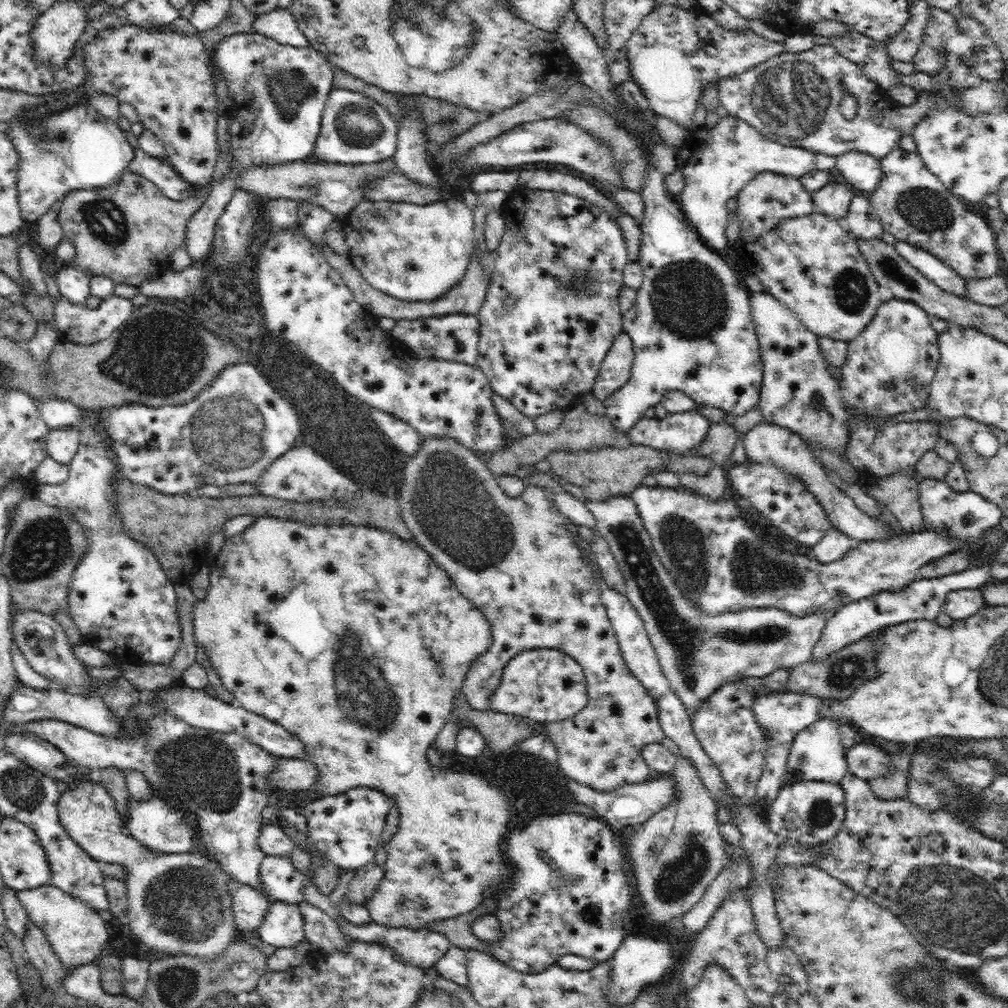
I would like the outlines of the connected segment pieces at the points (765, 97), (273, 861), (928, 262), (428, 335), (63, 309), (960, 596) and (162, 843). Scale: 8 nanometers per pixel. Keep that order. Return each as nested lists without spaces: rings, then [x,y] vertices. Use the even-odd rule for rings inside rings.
[[[832,44],[815,45],[809,51],[798,54],[782,52],[774,58],[760,62],[740,76],[730,76],[716,83],[720,104],[732,116],[746,121],[766,138],[770,138],[784,146],[802,147],[815,153],[823,153],[836,158],[852,150],[871,154],[882,159],[898,148],[898,140],[902,136],[912,135],[912,130],[936,106],[934,95],[930,91],[918,92],[916,102],[904,106],[892,99],[881,86],[867,75],[855,62],[844,58]],[[848,91],[858,99],[858,114],[853,120],[847,120],[840,112],[839,104],[843,92]]]
[[[267,855],[259,869],[262,892],[269,900],[297,904],[304,899],[302,888],[313,884],[312,877],[295,870],[288,856]]]
[[[896,241],[894,246],[901,257],[944,292],[967,298],[965,278],[962,278],[951,266],[927,250],[910,243]]]
[[[443,315],[442,317],[397,320],[388,336],[404,344],[415,356],[440,358],[446,362],[462,362],[476,365],[480,324],[476,315]]]
[[[115,294],[103,299],[98,308],[90,310],[85,304],[68,302],[62,295],[58,296],[54,303],[54,321],[61,333],[61,338],[70,343],[78,343],[84,346],[98,344],[110,337],[116,330],[130,319],[135,309],[131,299],[122,298]]]
[[[981,588],[955,590],[948,594],[942,612],[954,620],[964,620],[976,614],[984,605],[986,603]]]
[[[159,796],[141,802],[141,800],[130,798],[130,810],[128,810],[127,828],[133,838],[142,845],[148,847],[154,853],[182,854],[192,851],[196,842],[196,832],[190,822],[190,815],[184,811],[175,809],[170,803]]]

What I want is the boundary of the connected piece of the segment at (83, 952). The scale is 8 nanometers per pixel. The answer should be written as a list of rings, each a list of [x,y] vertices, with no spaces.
[[[50,884],[32,890],[16,891],[16,897],[26,909],[29,920],[44,932],[63,966],[68,966],[71,970],[95,963],[101,957],[110,936],[104,913],[93,909],[81,898],[76,898]]]

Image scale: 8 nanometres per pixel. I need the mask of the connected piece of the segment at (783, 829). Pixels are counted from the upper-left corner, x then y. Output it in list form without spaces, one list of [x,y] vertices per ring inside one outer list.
[[[794,781],[780,789],[768,815],[765,815],[770,831],[789,842],[797,842],[808,848],[832,841],[845,820],[845,793],[840,783],[824,781]]]

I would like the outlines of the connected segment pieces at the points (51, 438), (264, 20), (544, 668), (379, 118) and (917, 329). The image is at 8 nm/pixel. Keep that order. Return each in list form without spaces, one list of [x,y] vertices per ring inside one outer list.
[[[77,427],[49,429],[47,450],[49,458],[59,464],[70,465],[72,458],[77,454],[80,431]]]
[[[279,7],[276,10],[255,16],[254,32],[264,34],[283,45],[307,47],[309,45],[306,35],[296,24],[294,15],[288,9]]]
[[[556,648],[525,650],[504,667],[489,706],[496,712],[518,715],[535,722],[558,722],[576,716],[588,702],[587,681],[575,658]]]
[[[332,88],[311,160],[322,163],[359,165],[392,159],[396,154],[397,121],[379,102],[362,93]]]
[[[891,298],[877,308],[876,316],[868,324],[860,336],[853,338],[848,344],[848,358],[840,367],[840,395],[846,411],[850,408],[859,408],[865,414],[888,416],[910,412],[927,406],[930,390],[936,370],[941,360],[938,345],[939,335],[933,330],[930,316],[915,302]]]

